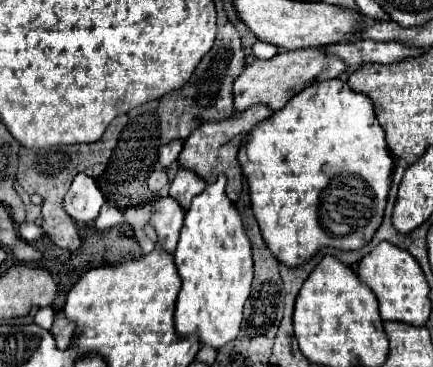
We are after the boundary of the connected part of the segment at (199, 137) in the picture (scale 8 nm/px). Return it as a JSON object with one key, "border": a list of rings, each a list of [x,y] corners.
{"border":[[[253,105],[247,111],[235,113],[233,117],[219,121],[219,123],[205,123],[199,129],[195,129],[187,141],[183,143],[183,151],[179,155],[179,167],[193,171],[199,175],[207,185],[215,183],[215,179],[223,173],[227,177],[227,197],[235,201],[241,193],[241,167],[237,161],[237,151],[241,147],[243,137],[263,119],[267,119],[273,111],[267,105]]]}

